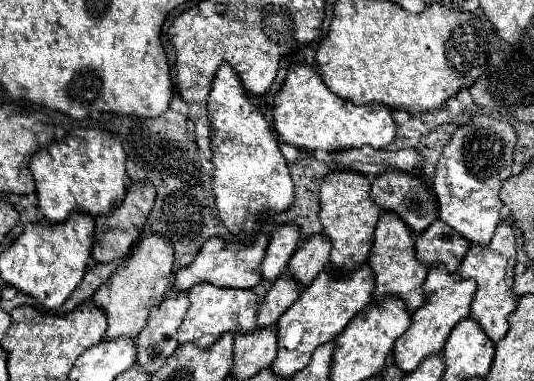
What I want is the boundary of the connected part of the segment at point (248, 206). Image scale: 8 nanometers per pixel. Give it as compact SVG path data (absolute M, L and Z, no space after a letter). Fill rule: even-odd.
M221 65L211 85L207 101L211 121L211 151L213 151L213 191L219 217L225 227L239 237L255 233L255 215L261 209L269 213L283 213L293 205L295 191L289 175L285 157L279 151L275 133L267 125L263 113L249 101L239 75L229 67Z

